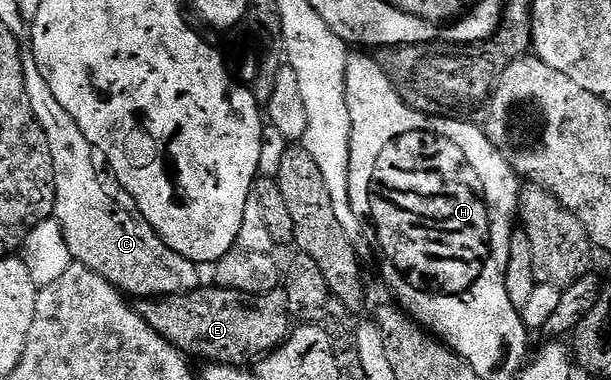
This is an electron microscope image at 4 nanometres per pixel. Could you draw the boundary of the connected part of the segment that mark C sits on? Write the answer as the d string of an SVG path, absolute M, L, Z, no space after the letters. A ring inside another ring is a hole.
M30 55L23 58L23 78L29 107L41 131L45 131L45 139L49 139L49 155L53 155L55 172L53 217L61 227L65 243L69 245L72 262L89 267L120 293L135 299L168 297L174 293L191 293L200 288L200 266L170 249L143 218L135 206L135 200L124 189L103 178L105 169L97 160L95 146L85 139L81 127L77 127L69 111L57 103L35 58Z

